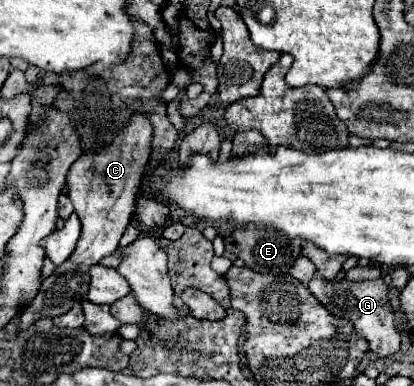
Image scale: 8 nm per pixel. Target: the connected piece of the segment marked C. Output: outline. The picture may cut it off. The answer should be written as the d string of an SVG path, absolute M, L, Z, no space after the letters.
M137 113L133 115L131 123L113 139L113 143L107 145L101 153L81 155L73 163L67 175L67 197L71 199L81 221L81 237L67 261L61 263L53 271L53 275L43 279L37 297L19 317L19 331L23 331L23 327L31 327L35 319L47 317L49 313L67 313L75 301L81 301L87 295L89 269L117 249L121 235L131 221L139 181L151 153L151 137L151 123L147 121L147 117Z

